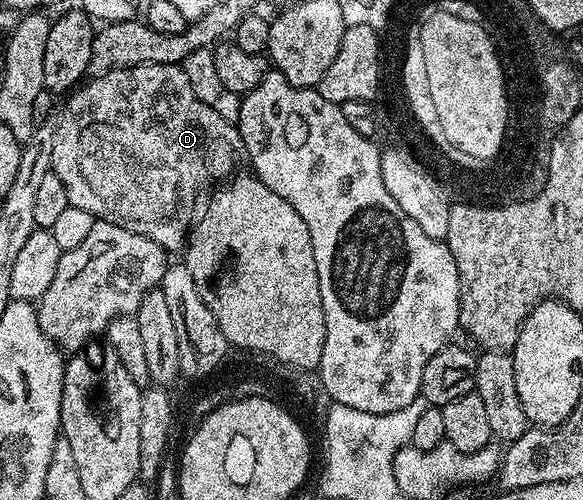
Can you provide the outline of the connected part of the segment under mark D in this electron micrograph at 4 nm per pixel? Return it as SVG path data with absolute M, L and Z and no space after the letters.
M133 65L127 69L109 69L106 73L98 73L92 77L69 94L70 102L67 103L66 110L58 121L58 130L54 133L54 146L50 149L50 161L54 164L51 165L52 172L68 187L72 186L77 204L86 208L97 220L119 225L136 235L144 235L155 241L161 249L173 251L180 248L185 243L186 237L188 241L188 230L192 225L190 208L194 205L194 196L205 185L210 185L213 181L225 182L235 172L234 164L238 161L238 152L241 154L244 149L237 124L224 119L215 109L208 107L208 103L200 100L196 91L192 89L192 83L182 65Z

